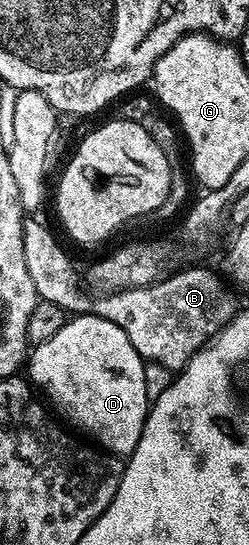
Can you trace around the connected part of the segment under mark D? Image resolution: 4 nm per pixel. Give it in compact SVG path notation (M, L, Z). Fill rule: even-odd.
M82 313L70 316L51 339L32 346L27 357L27 377L42 394L45 392L49 396L48 404L54 410L57 408L70 421L70 426L78 425L83 432L94 437L92 440L104 452L125 459L135 451L151 408L145 366L146 362L142 361L135 347L131 347L131 339L127 339L123 327L115 327L115 323L96 317L94 313Z

